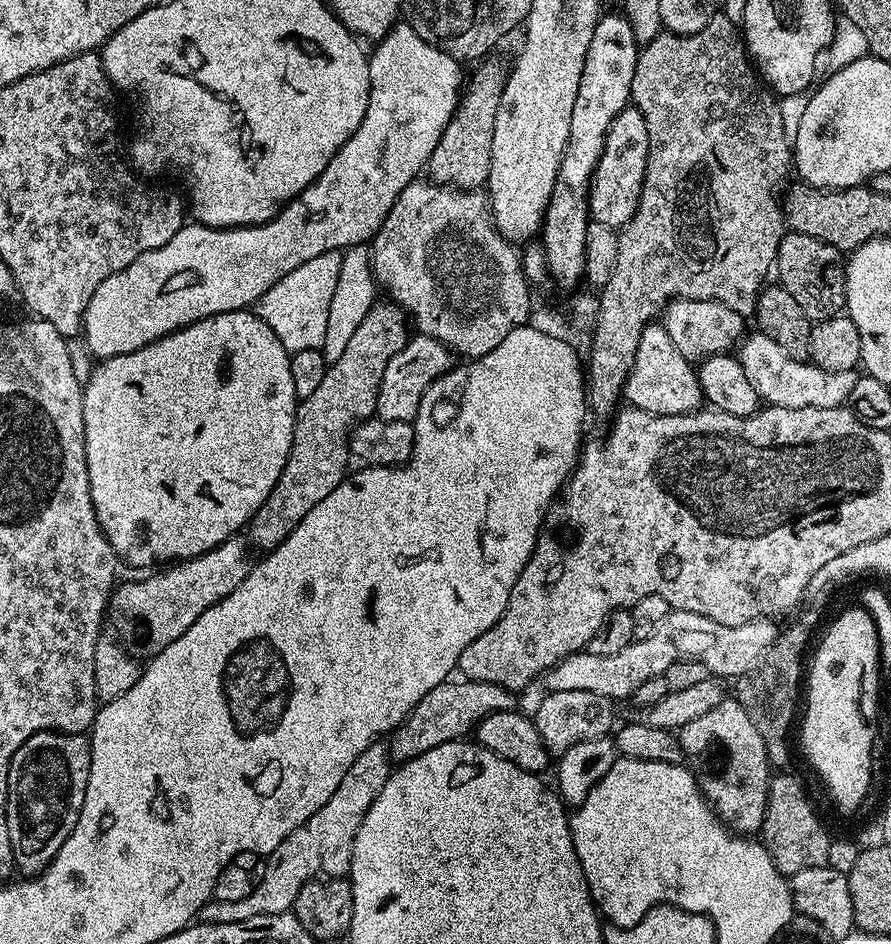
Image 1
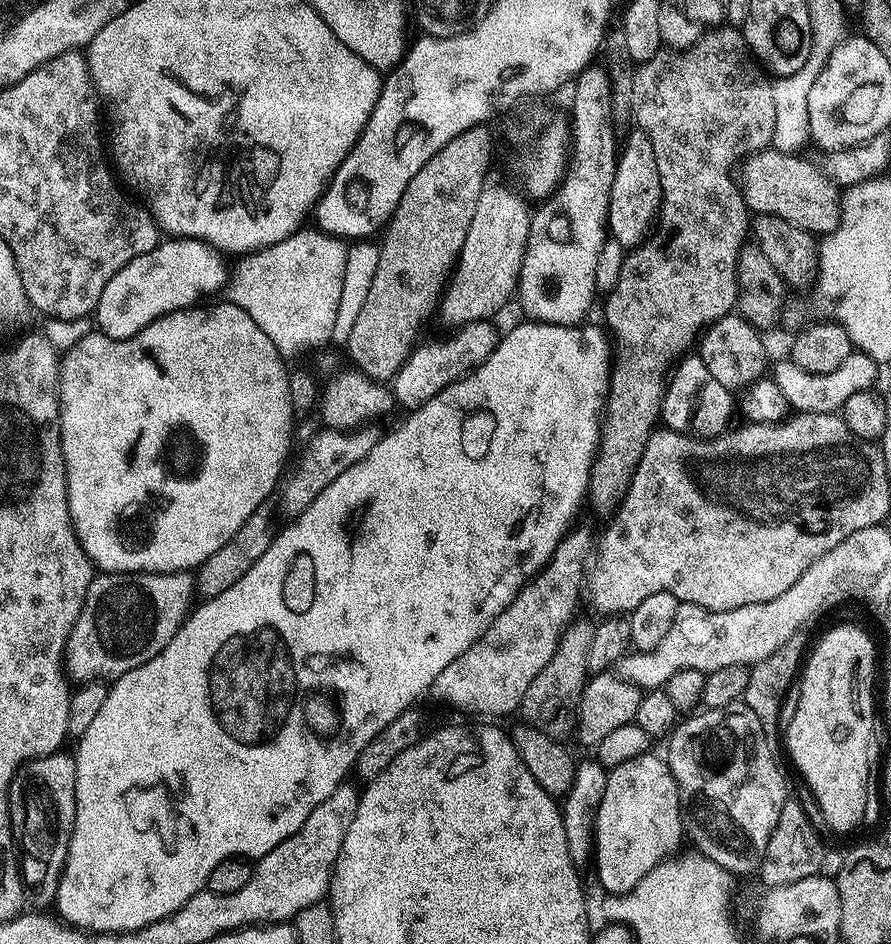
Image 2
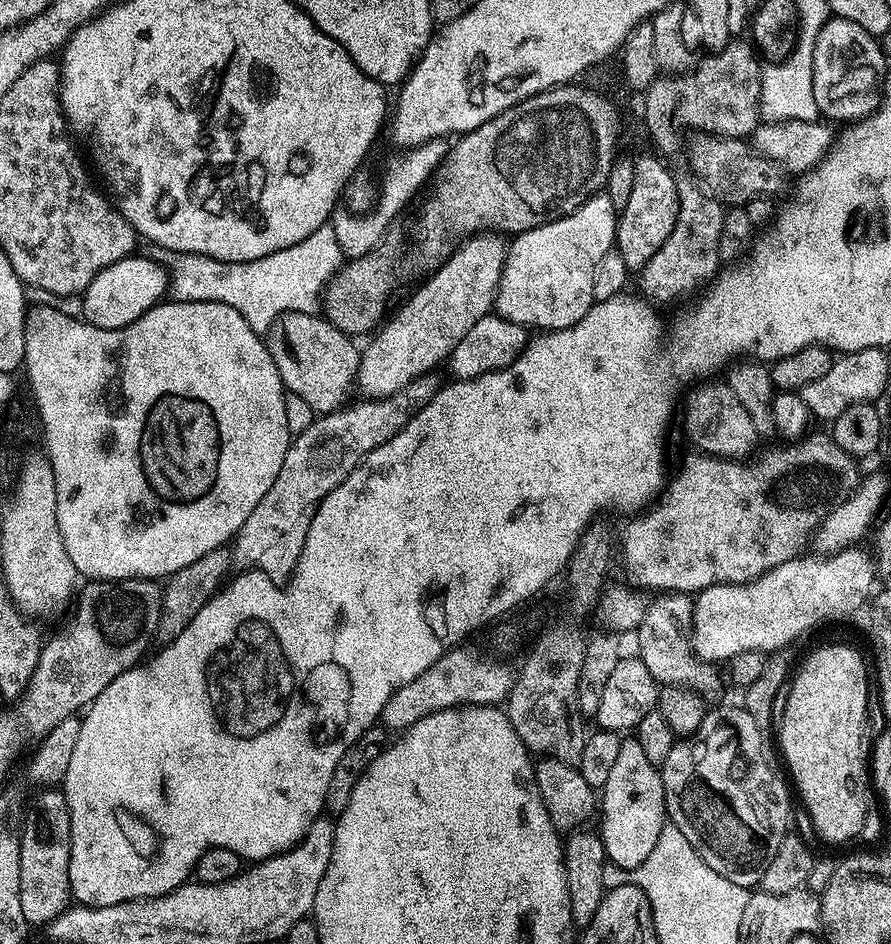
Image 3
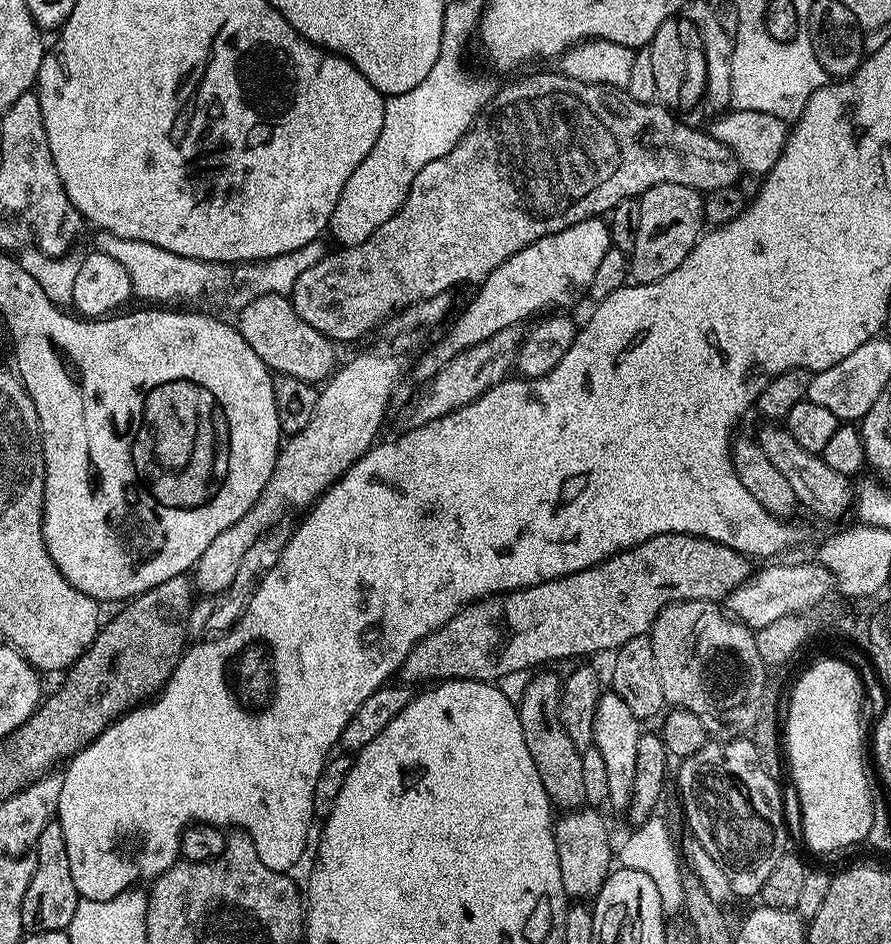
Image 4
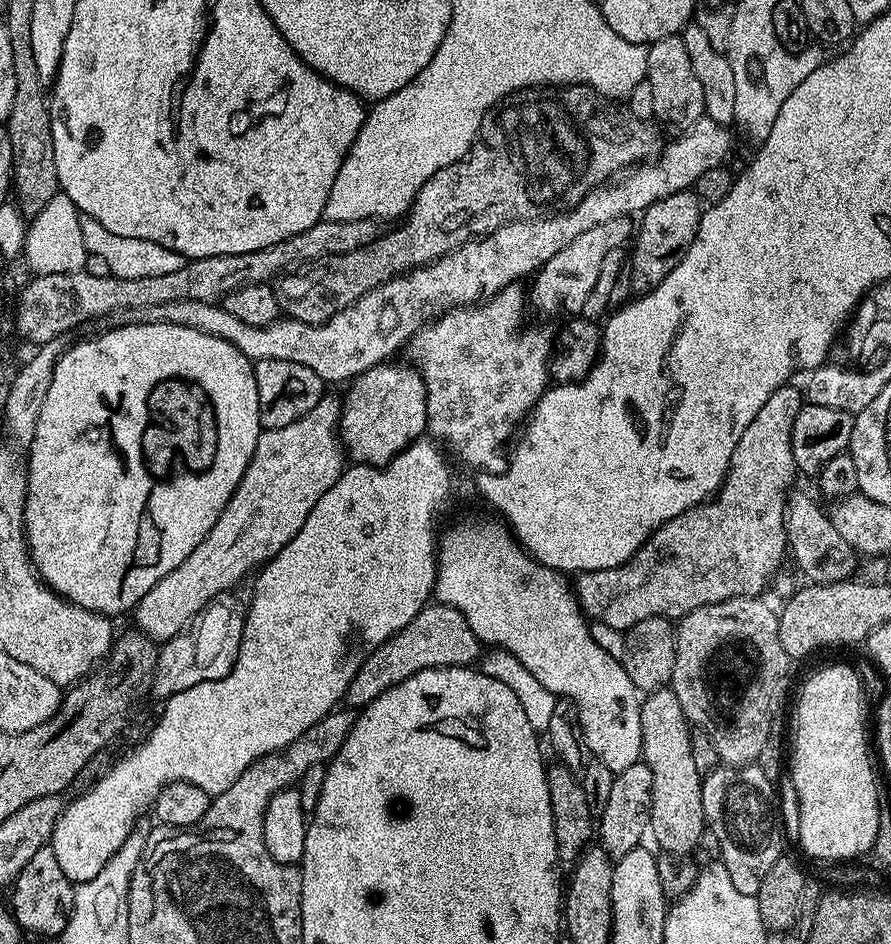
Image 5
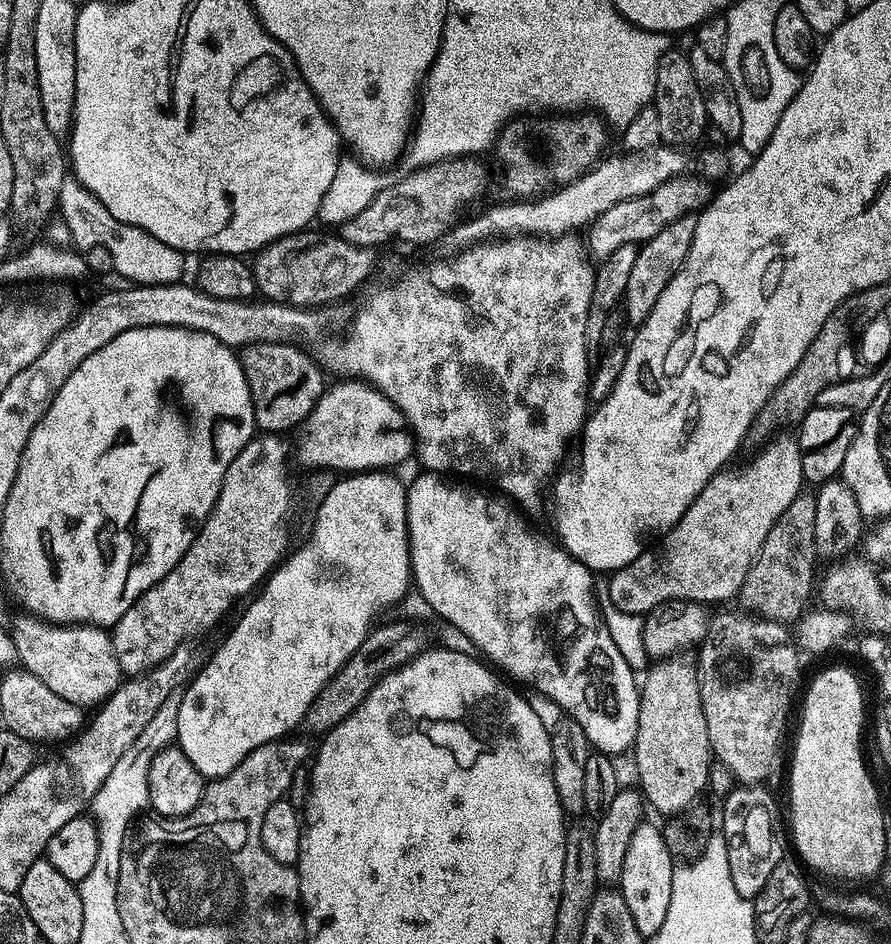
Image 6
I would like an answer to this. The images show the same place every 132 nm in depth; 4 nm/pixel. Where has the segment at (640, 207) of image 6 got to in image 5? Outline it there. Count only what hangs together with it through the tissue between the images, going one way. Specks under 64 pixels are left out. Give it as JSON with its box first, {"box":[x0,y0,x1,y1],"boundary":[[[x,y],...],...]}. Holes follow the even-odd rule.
{"box":[530,216,634,314],"boundary":[[[631,216],[622,218],[610,218],[610,222],[602,222],[599,226],[594,226],[591,230],[570,242],[550,262],[546,262],[540,267],[540,271],[535,273],[531,281],[530,304],[536,308],[541,308],[544,312],[552,312],[555,308],[565,308],[568,314],[583,313],[586,306],[586,298],[590,298],[590,290],[598,282],[598,274],[602,274],[602,266],[606,258],[613,255],[624,243],[627,245],[634,236],[634,220]]]}

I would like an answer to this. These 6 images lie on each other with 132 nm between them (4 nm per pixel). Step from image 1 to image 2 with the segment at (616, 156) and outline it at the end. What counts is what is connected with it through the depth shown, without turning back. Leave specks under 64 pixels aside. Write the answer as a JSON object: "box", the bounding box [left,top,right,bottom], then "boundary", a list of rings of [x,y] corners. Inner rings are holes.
{"box":[607,130,663,250],"boundary":[[[633,130],[628,141],[623,141],[618,152],[614,186],[610,190],[607,231],[611,239],[617,240],[626,250],[644,243],[653,231],[660,214],[660,199],[663,198],[662,182],[658,178],[658,162],[654,158],[654,146],[645,132]]]}

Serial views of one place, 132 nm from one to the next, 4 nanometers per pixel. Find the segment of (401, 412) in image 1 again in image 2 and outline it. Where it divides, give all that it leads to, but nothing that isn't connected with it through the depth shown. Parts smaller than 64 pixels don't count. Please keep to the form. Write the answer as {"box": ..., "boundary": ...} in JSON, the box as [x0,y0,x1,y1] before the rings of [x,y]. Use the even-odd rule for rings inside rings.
{"box":[394,320,501,410],"boundary":[[[476,320],[455,329],[449,340],[434,340],[430,344],[421,343],[413,347],[406,362],[396,371],[394,377],[394,400],[401,404],[404,410],[411,410],[425,404],[434,394],[446,390],[446,386],[455,384],[463,376],[475,370],[479,364],[486,362],[490,354],[494,354],[500,342],[501,333],[496,332],[492,320]],[[421,347],[421,348],[420,348]]]}

